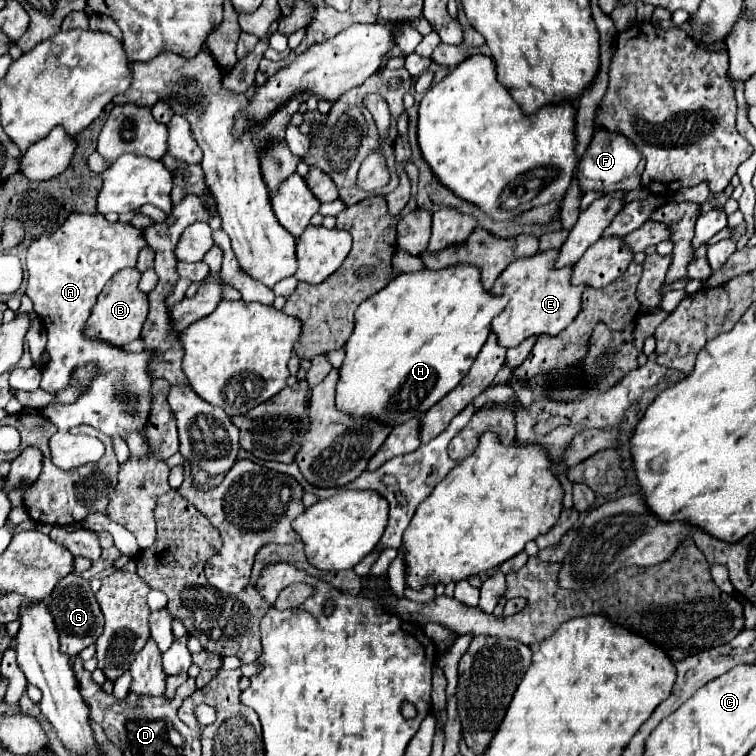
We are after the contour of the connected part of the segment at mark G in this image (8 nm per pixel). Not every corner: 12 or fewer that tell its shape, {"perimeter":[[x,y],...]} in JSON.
{"perimeter":[[71,572],[51,592],[61,652],[79,654],[103,632],[89,580]]}

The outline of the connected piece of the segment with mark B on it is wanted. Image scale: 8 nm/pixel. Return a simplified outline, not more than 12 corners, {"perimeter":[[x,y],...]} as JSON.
{"perimeter":[[123,268],[99,294],[87,336],[125,346],[141,336],[149,300]]}

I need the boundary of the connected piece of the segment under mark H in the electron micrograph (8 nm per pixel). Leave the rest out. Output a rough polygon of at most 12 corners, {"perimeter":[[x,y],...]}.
{"perimeter":[[399,274],[355,312],[337,408],[399,426],[469,372],[507,296]]}

